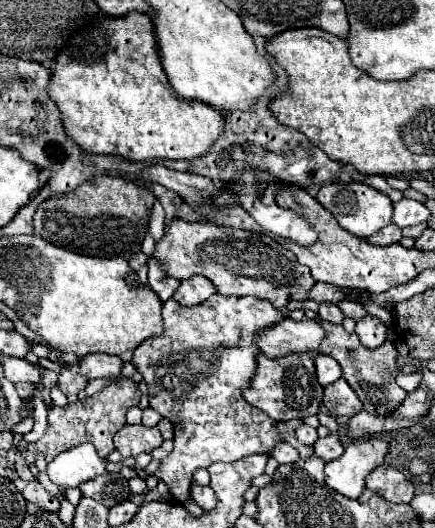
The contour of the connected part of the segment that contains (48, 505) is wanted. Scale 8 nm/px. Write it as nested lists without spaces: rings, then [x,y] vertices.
[[[39,480],[29,482],[29,484],[25,486],[25,490],[23,490],[23,496],[25,496],[27,502],[33,502],[33,504],[37,504],[37,506],[43,508],[43,510],[49,510],[49,512],[57,512],[57,510],[59,510],[59,500],[57,500],[55,496],[51,496],[51,494],[39,484]]]

